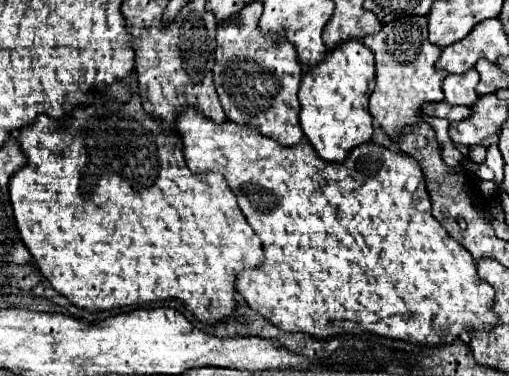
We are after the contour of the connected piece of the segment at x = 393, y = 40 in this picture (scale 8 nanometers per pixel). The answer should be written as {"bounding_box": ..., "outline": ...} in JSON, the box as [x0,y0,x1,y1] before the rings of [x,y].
{"bounding_box":[362,16,446,140],"outline":[[[402,16],[394,22],[382,24],[376,34],[370,34],[362,40],[376,52],[376,88],[370,96],[370,114],[392,140],[396,140],[396,134],[404,126],[420,120],[418,110],[422,102],[444,100],[442,80],[446,74],[434,68],[442,48],[428,42],[426,26],[426,16]]]}

